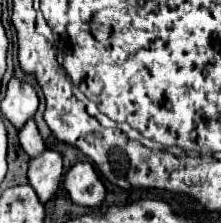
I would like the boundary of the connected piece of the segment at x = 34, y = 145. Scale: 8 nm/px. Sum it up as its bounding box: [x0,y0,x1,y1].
[20,121,46,157]

